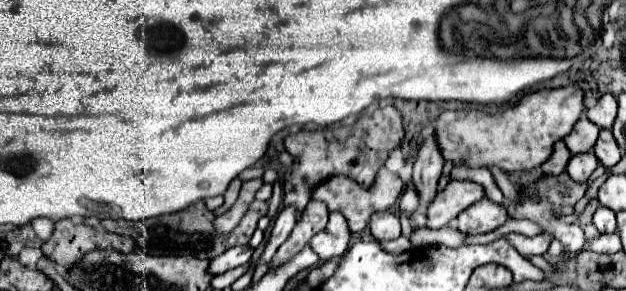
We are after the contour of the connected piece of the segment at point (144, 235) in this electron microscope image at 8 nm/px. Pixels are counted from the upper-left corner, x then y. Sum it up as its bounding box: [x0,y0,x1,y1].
[102,199,268,259]

